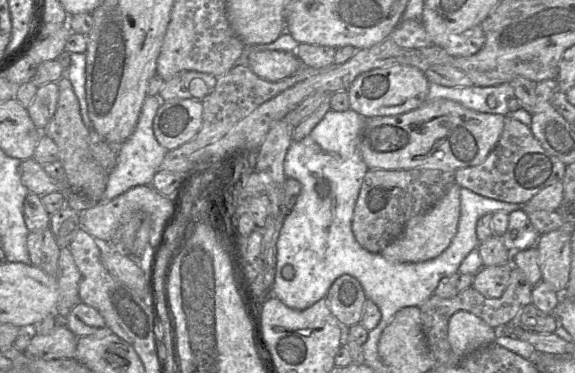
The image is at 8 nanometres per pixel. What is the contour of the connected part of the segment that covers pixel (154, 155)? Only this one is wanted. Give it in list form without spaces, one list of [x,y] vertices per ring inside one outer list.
[[[159,94],[156,96],[147,95],[133,133],[120,145],[117,164],[109,173],[106,189],[99,202],[111,201],[136,186],[151,185],[155,174],[159,171],[160,164],[168,152],[168,150],[157,141],[153,132],[153,119],[159,106],[163,103],[164,101]]]

